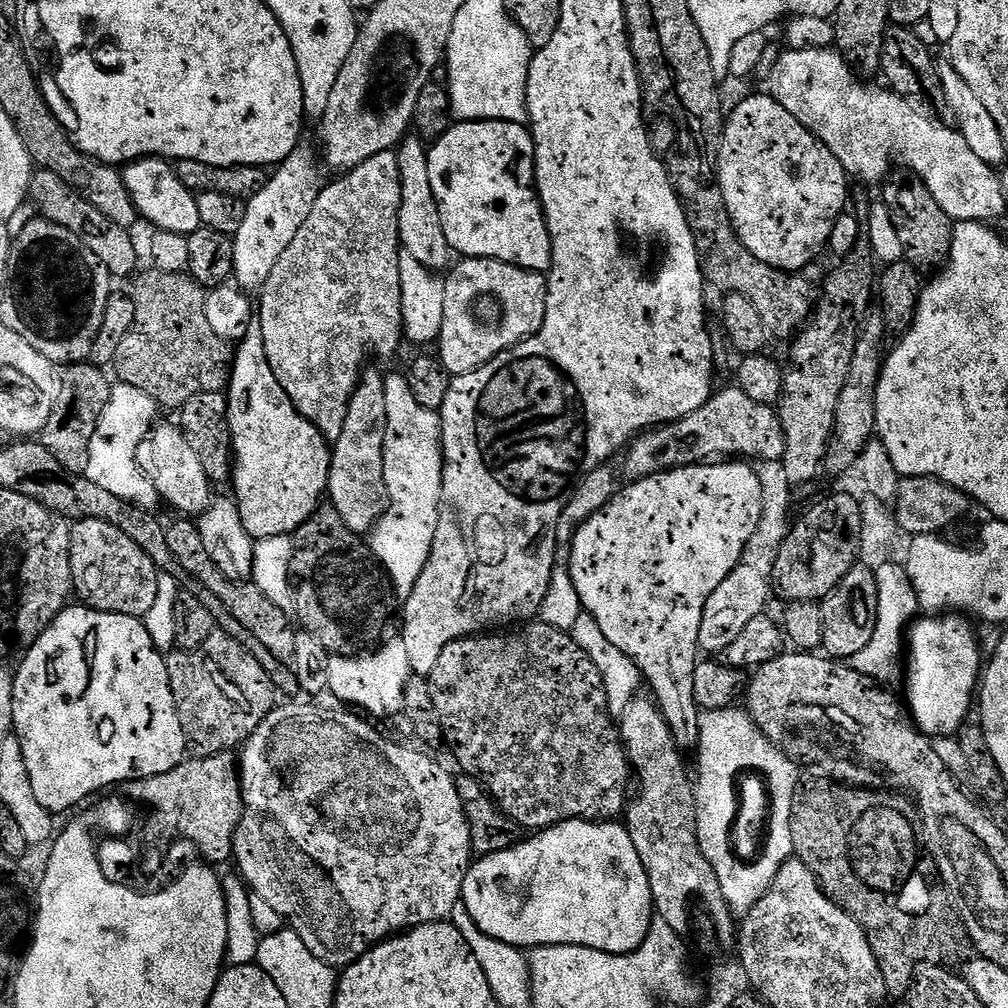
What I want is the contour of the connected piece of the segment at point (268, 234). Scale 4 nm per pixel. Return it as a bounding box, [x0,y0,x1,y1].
[232,150,322,294]

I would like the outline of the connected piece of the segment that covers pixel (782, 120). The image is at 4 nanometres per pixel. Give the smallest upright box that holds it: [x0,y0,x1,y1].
[718,94,850,274]

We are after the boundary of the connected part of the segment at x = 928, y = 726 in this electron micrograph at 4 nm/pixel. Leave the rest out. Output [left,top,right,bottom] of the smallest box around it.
[906,614,982,738]

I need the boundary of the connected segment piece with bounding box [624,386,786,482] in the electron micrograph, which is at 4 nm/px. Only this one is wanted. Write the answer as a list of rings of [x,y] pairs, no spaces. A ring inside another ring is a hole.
[[[739,386],[731,387],[721,392],[719,389],[701,408],[694,410],[694,414],[686,414],[686,418],[637,435],[631,441],[628,457],[624,460],[627,479],[635,482],[654,475],[664,460],[668,468],[668,456],[670,462],[680,466],[712,462],[717,458],[743,458],[748,462],[783,461],[786,438],[779,411],[773,405],[754,402],[754,398],[747,397]]]

